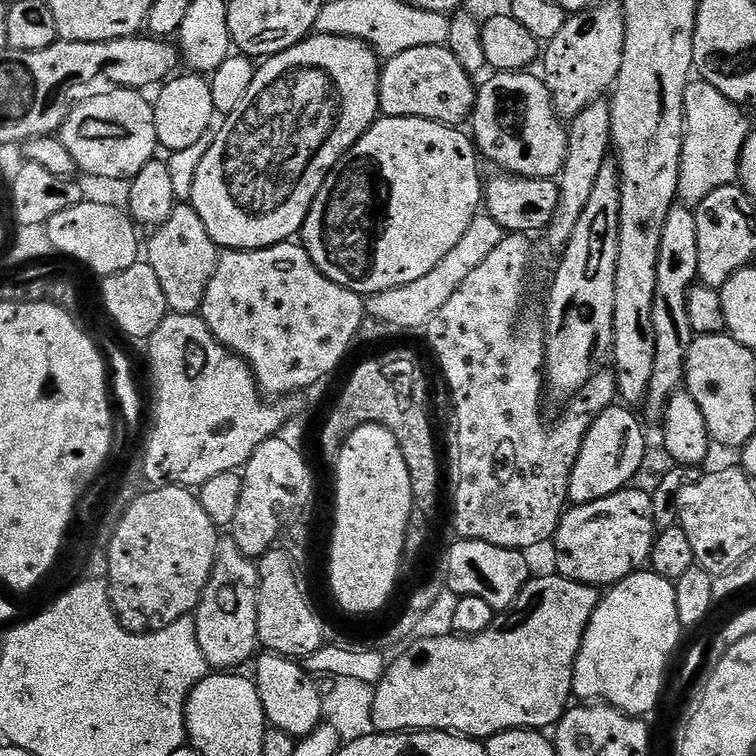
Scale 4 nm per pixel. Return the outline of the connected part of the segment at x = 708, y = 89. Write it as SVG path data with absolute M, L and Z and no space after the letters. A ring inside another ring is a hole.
M701 80L691 81L684 91L684 112L685 134L677 197L681 203L695 208L710 192L737 181L741 151L752 125L739 105Z

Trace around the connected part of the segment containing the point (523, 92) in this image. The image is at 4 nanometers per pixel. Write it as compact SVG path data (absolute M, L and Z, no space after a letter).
M531 71L498 72L479 85L470 132L479 155L514 176L559 177L568 153L568 130L552 104L552 91Z

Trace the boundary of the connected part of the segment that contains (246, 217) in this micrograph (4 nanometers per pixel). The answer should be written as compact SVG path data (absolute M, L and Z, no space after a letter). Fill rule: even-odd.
M319 34L308 35L296 45L290 46L289 49L274 53L257 67L254 82L250 82L250 91L246 93L246 98L242 98L242 106L238 106L238 110L230 113L223 121L224 125L218 128L214 138L214 146L210 146L206 158L202 158L201 164L198 165L198 174L194 177L194 190L190 203L198 214L198 218L202 218L210 238L216 245L224 250L269 248L275 244L291 241L295 237L292 235L295 232L297 235L303 229L314 198L318 198L318 190L322 190L326 178L334 170L336 163L360 141L362 134L370 131L381 115L380 103L378 102L381 67L381 61L372 51L371 46L364 44L361 40L355 40L349 36L321 36Z

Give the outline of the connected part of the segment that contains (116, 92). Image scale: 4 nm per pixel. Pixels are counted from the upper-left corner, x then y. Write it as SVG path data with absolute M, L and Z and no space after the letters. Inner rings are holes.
M112 86L107 90L109 92L100 92L89 100L81 99L60 127L58 135L81 173L97 176L100 180L128 182L142 170L142 166L146 166L146 162L158 156L153 101L134 88Z

